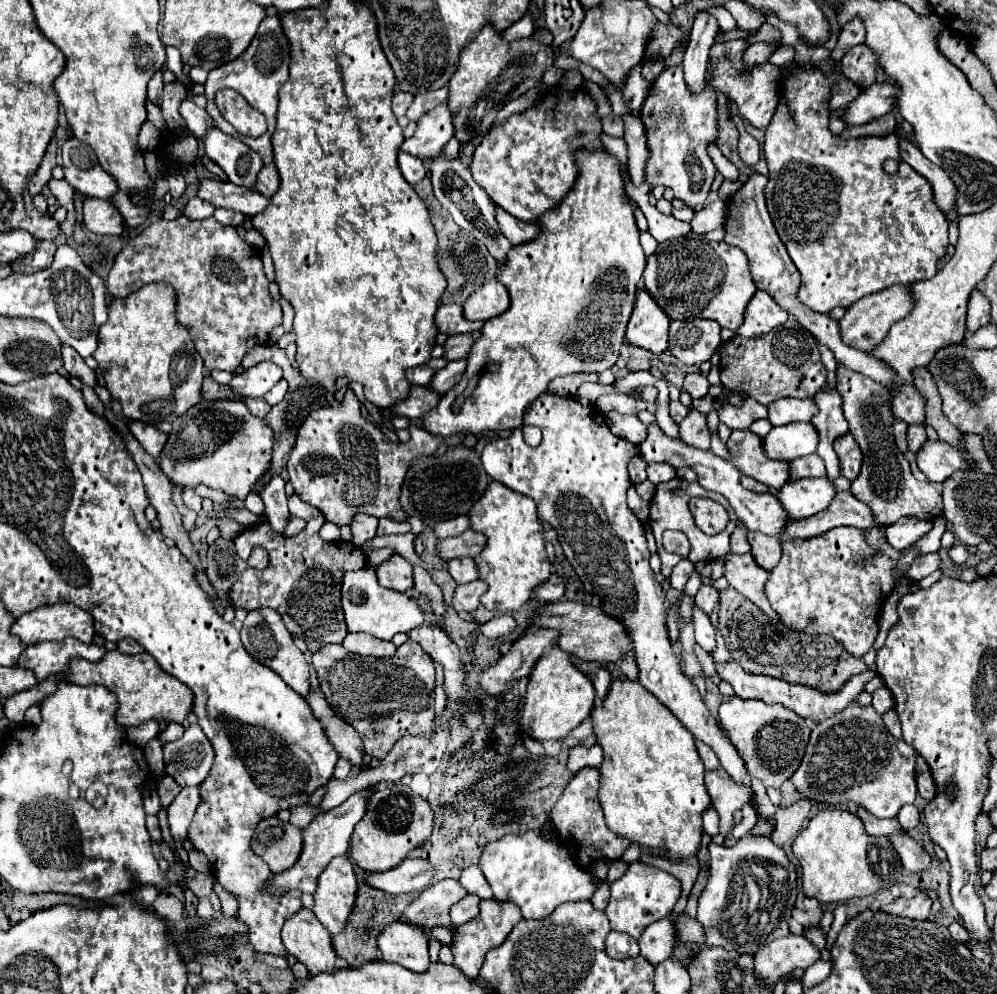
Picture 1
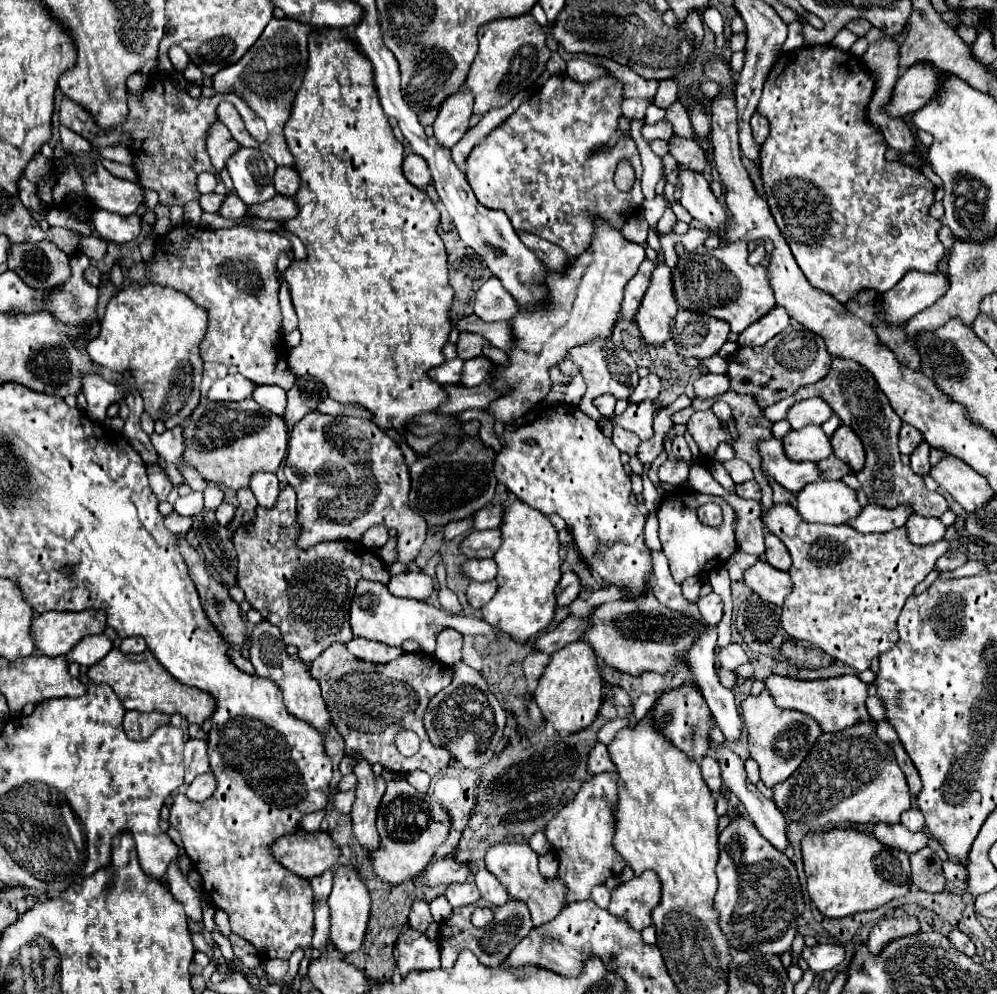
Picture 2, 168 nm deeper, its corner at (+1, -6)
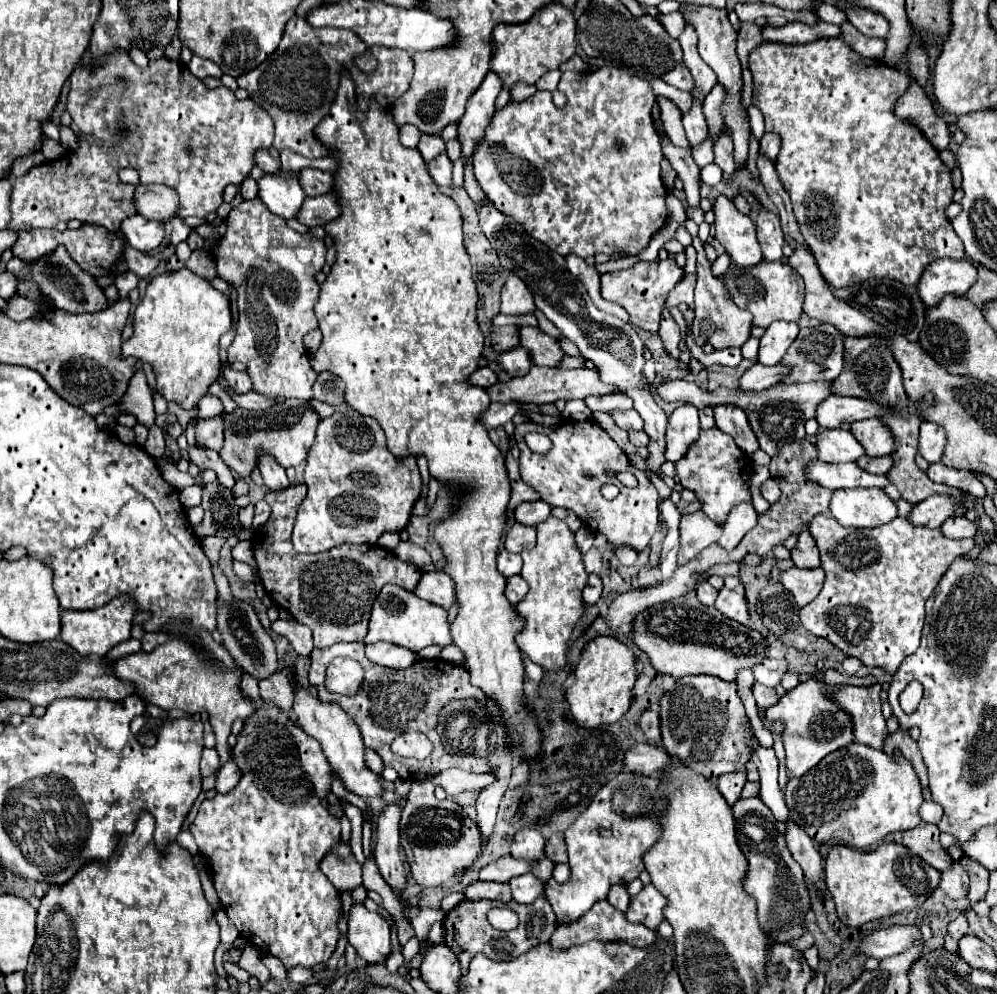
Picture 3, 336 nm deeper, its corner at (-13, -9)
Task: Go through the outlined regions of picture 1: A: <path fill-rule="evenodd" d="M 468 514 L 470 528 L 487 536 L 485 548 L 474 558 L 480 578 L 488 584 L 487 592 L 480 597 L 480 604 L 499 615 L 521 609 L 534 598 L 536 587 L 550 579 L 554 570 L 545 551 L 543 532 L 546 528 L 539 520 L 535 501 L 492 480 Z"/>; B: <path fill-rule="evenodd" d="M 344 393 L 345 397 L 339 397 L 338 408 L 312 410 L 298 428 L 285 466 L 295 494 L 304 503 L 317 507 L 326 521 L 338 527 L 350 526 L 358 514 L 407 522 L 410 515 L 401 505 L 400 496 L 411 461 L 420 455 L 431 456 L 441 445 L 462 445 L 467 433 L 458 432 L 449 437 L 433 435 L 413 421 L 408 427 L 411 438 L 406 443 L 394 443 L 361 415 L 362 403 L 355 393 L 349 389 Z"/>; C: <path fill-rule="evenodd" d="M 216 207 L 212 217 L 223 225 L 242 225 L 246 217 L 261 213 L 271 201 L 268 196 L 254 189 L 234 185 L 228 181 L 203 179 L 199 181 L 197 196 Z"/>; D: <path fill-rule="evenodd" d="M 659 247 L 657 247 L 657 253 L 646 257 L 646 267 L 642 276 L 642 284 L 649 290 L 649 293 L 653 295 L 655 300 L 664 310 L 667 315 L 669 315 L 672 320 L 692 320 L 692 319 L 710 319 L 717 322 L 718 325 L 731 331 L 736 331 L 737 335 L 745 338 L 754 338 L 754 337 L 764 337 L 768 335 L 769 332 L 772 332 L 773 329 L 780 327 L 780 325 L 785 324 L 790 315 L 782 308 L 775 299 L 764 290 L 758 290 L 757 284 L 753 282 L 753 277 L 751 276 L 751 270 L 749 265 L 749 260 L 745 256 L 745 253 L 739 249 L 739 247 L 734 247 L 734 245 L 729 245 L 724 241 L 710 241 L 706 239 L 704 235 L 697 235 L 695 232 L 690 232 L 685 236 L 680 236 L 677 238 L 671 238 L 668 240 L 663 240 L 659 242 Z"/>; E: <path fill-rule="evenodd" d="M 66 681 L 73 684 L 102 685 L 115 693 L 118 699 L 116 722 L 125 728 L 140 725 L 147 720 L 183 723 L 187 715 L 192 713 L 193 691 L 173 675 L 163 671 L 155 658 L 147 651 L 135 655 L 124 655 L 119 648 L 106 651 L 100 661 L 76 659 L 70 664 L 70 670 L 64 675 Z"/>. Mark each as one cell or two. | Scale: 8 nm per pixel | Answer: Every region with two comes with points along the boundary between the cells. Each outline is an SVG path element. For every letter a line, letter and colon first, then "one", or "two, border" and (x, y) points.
A: one
B: one
C: two, border (216, 208), (223, 207), (239, 210), (246, 216)
D: two, border (757, 289), (746, 306), (742, 323), (736, 330)
E: one

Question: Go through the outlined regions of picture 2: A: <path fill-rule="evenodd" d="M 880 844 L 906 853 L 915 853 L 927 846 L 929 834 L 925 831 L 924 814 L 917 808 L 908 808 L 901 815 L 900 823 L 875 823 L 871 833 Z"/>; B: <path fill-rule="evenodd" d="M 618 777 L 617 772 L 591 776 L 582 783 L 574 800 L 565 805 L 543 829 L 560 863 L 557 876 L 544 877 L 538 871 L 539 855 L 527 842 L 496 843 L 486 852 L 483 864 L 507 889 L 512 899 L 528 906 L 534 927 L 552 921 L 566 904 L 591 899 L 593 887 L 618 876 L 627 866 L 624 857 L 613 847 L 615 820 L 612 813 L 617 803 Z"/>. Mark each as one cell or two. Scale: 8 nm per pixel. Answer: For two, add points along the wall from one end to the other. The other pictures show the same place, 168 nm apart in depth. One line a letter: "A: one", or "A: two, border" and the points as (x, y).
A: two, border (899, 823), (912, 831), (924, 831)
B: two, border (556, 876), (567, 887), (567, 903)

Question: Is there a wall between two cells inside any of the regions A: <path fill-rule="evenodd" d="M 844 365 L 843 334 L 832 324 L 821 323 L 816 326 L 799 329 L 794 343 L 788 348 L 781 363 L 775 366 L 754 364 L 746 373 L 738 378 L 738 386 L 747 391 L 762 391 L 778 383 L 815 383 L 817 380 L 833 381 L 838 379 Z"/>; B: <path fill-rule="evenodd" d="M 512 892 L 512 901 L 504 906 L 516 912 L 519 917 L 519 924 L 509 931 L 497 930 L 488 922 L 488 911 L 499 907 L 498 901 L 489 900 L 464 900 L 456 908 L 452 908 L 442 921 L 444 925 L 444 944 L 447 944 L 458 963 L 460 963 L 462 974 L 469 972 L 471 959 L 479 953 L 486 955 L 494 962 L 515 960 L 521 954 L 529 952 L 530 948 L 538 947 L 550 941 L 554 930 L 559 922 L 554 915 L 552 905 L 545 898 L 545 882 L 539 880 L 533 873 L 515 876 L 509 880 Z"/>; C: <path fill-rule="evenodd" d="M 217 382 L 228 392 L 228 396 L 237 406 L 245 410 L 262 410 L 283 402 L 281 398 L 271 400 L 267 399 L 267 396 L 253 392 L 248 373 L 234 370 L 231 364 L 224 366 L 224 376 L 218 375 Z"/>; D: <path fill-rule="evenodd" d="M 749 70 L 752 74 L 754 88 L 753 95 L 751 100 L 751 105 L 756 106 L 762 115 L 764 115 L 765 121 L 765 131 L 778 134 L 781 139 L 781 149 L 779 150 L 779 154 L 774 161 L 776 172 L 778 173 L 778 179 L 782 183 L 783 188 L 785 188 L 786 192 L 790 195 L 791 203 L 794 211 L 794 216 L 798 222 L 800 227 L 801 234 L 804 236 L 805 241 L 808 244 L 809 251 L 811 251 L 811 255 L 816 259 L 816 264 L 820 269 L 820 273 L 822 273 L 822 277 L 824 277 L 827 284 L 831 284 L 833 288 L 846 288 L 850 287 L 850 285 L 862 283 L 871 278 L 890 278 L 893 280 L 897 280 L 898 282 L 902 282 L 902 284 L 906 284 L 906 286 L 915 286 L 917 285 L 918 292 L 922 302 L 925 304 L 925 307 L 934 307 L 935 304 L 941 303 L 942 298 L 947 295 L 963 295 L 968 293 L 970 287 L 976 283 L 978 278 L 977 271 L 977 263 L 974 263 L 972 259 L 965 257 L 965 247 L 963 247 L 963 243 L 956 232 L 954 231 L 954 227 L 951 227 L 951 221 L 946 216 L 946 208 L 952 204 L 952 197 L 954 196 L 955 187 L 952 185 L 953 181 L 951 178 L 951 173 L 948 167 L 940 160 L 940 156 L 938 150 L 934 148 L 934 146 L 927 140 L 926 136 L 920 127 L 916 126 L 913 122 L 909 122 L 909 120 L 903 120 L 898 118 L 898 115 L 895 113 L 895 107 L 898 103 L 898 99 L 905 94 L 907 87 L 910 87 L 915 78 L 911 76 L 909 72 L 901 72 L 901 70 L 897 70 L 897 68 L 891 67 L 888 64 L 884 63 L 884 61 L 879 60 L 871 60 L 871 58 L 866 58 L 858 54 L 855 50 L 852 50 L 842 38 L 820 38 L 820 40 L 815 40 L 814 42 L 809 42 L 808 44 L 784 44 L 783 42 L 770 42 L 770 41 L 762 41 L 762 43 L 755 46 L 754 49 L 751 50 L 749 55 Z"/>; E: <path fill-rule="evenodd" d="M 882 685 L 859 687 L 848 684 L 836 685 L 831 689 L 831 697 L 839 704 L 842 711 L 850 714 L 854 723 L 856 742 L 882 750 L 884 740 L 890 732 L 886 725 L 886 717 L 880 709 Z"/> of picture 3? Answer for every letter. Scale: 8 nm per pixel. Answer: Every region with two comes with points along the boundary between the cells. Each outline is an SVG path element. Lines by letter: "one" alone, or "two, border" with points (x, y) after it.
A: two, border (781, 363), (785, 363), (790, 368), (790, 371), (782, 379), (783, 382)
B: two, border (544, 895), (540, 895), (529, 903), (520, 903), (512, 899)
C: two, border (225, 376), (226, 382), (233, 390), (237, 392), (251, 391)
D: two, border (964, 257), (934, 259), (923, 270), (918, 284)
E: one

